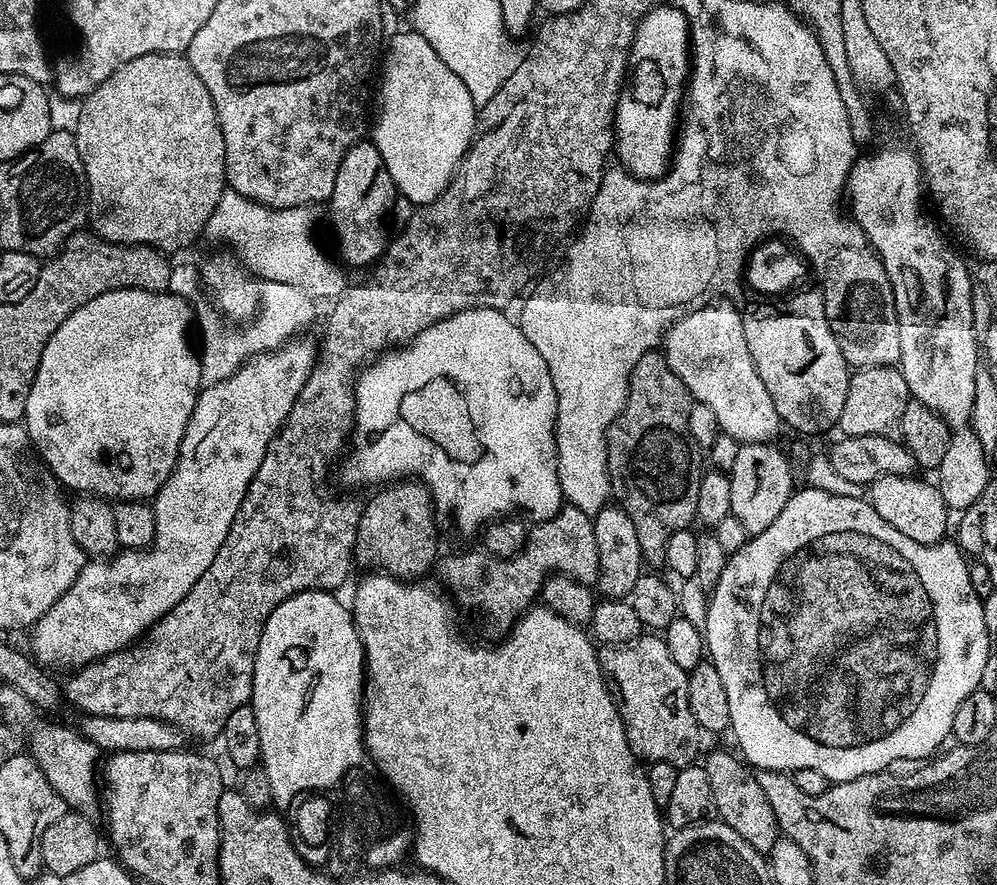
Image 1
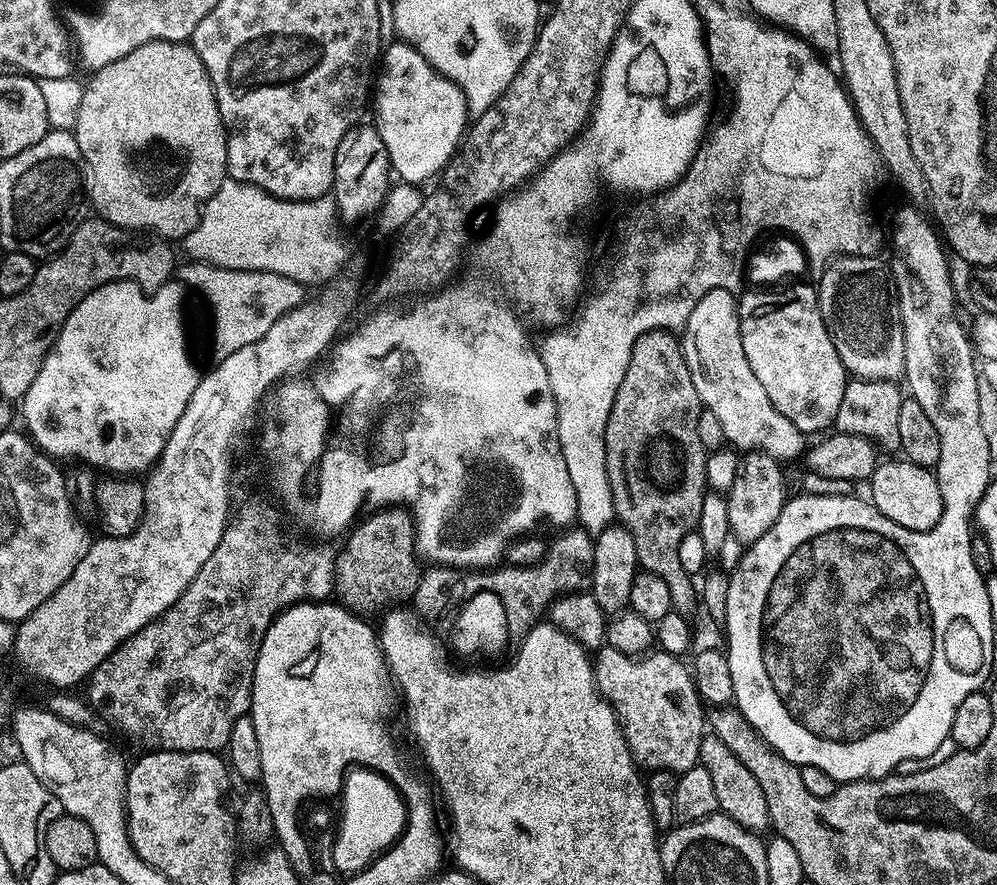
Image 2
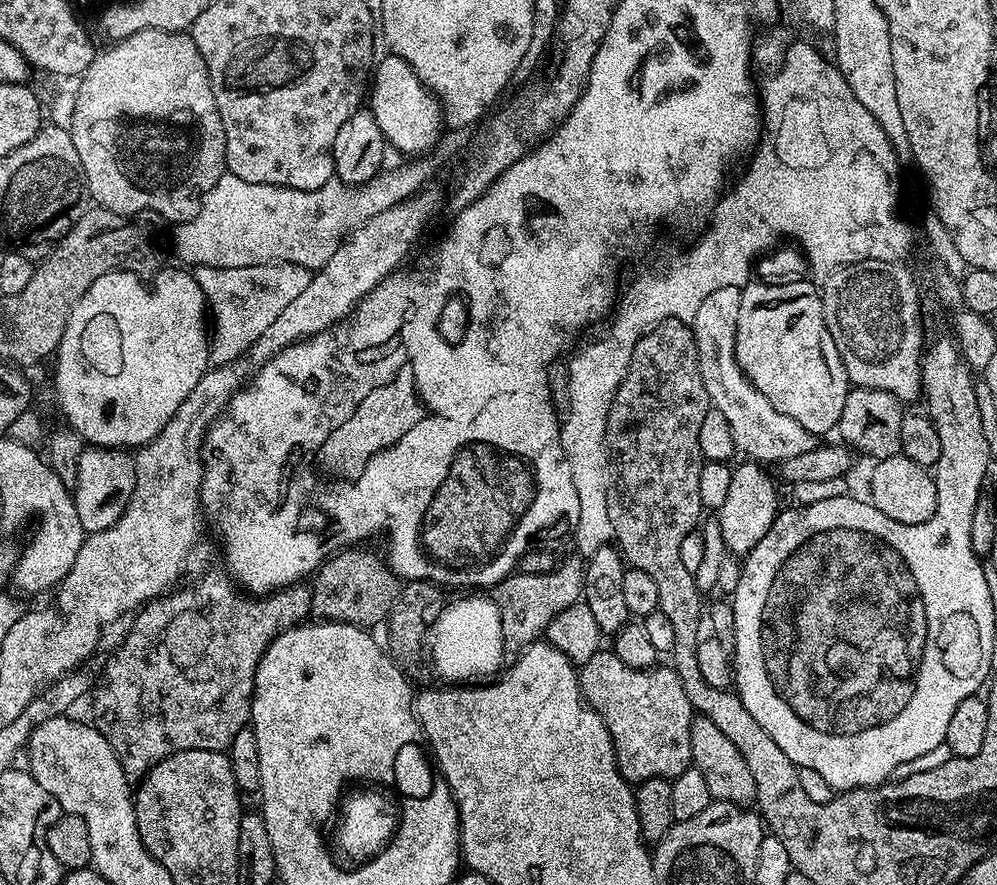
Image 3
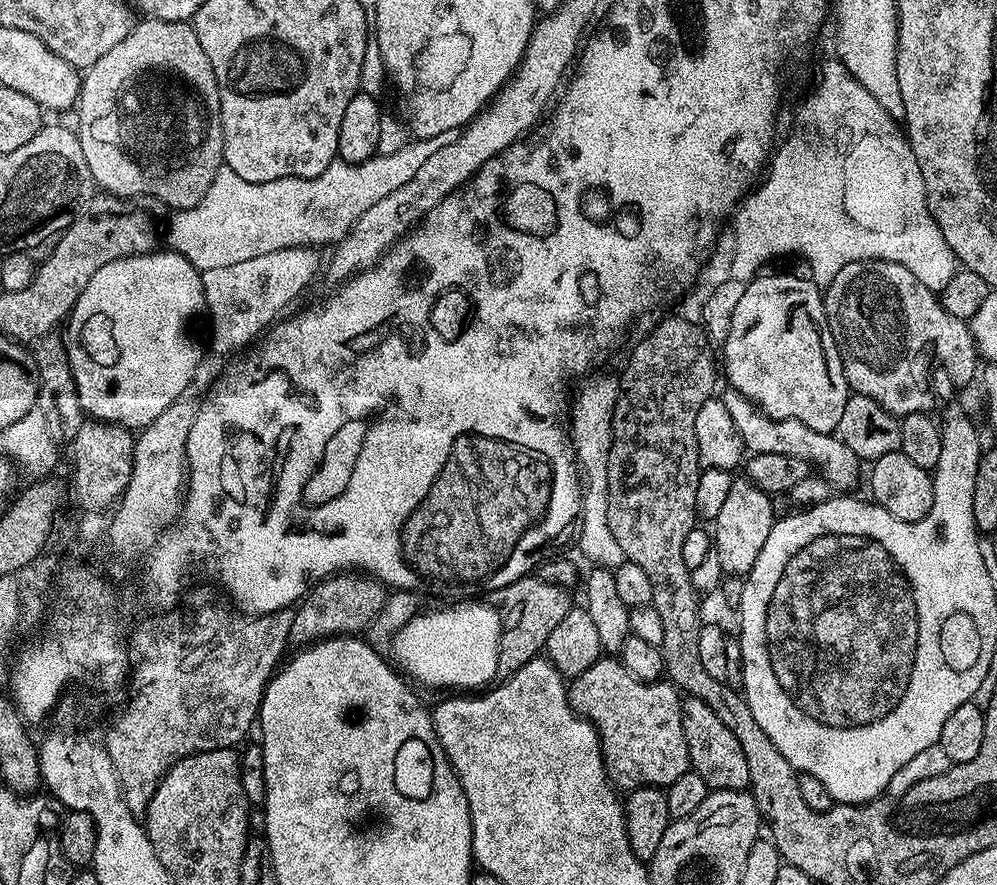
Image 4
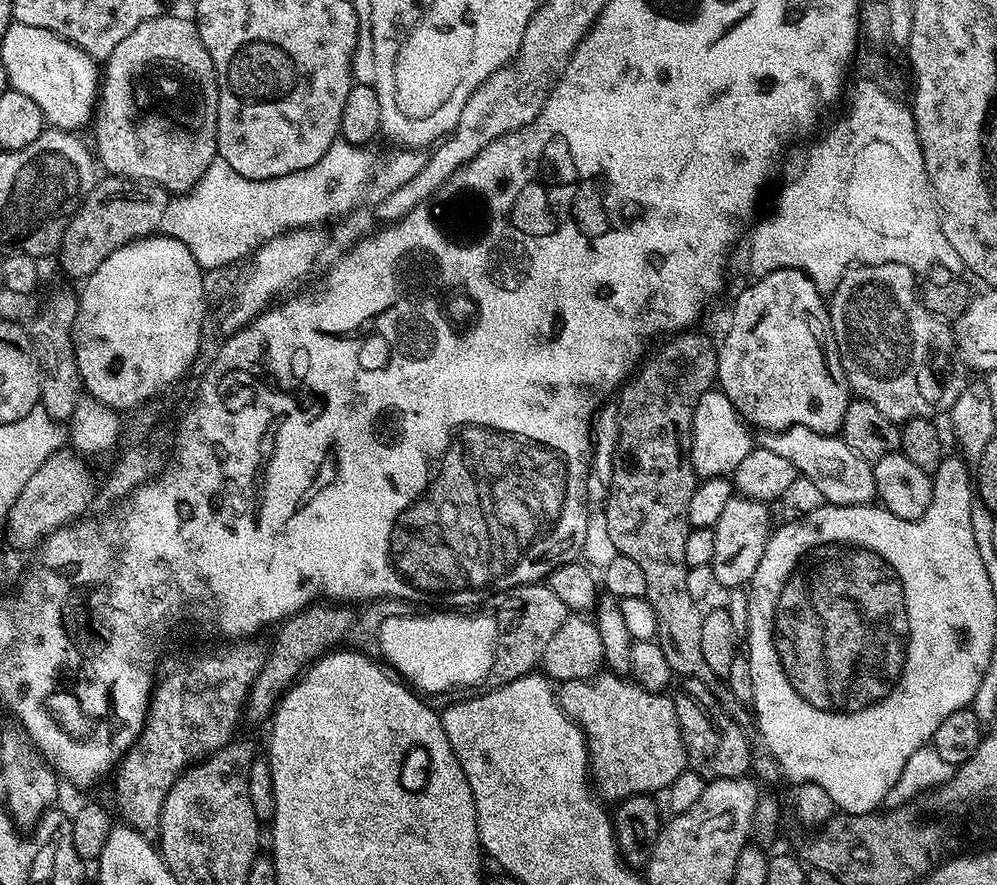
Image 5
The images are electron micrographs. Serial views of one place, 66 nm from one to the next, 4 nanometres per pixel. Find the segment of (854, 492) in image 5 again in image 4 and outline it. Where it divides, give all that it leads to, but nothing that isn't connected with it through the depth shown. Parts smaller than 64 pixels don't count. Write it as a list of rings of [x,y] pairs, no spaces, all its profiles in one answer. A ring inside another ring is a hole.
[[[728,390],[722,396],[726,410],[730,410],[730,418],[734,418],[734,426],[738,426],[738,434],[742,438],[745,449],[752,454],[786,454],[799,460],[808,461],[809,465],[820,467],[819,475],[836,490],[852,490],[856,479],[860,476],[862,462],[840,440],[839,436],[818,430],[810,430],[810,426],[802,426],[797,420],[771,420],[761,408],[751,404],[748,399],[735,390]]]

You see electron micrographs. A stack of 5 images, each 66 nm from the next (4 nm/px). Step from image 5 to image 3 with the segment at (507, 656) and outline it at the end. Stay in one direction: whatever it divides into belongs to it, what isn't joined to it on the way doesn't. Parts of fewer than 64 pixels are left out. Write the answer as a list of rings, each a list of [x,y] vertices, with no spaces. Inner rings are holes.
[[[576,560],[557,563],[553,572],[526,574],[517,571],[491,589],[491,599],[502,602],[500,617],[505,653],[519,654],[537,643],[547,633],[550,622],[554,622],[554,618],[566,610],[566,606],[581,603],[584,595],[584,564]]]

